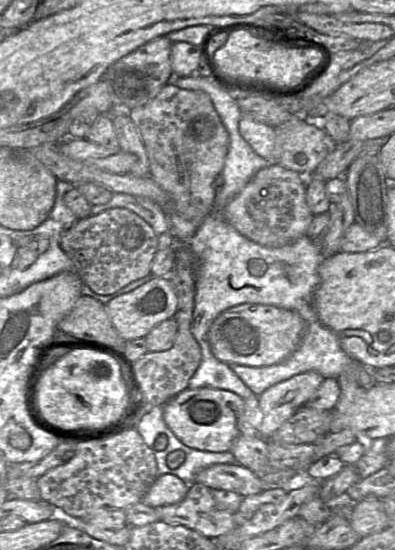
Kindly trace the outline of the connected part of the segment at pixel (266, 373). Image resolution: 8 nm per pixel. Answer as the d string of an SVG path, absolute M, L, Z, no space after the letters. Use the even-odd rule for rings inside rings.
M296 350L280 363L254 367L240 364L228 364L236 375L259 396L271 386L300 374L300 361L297 362Z

